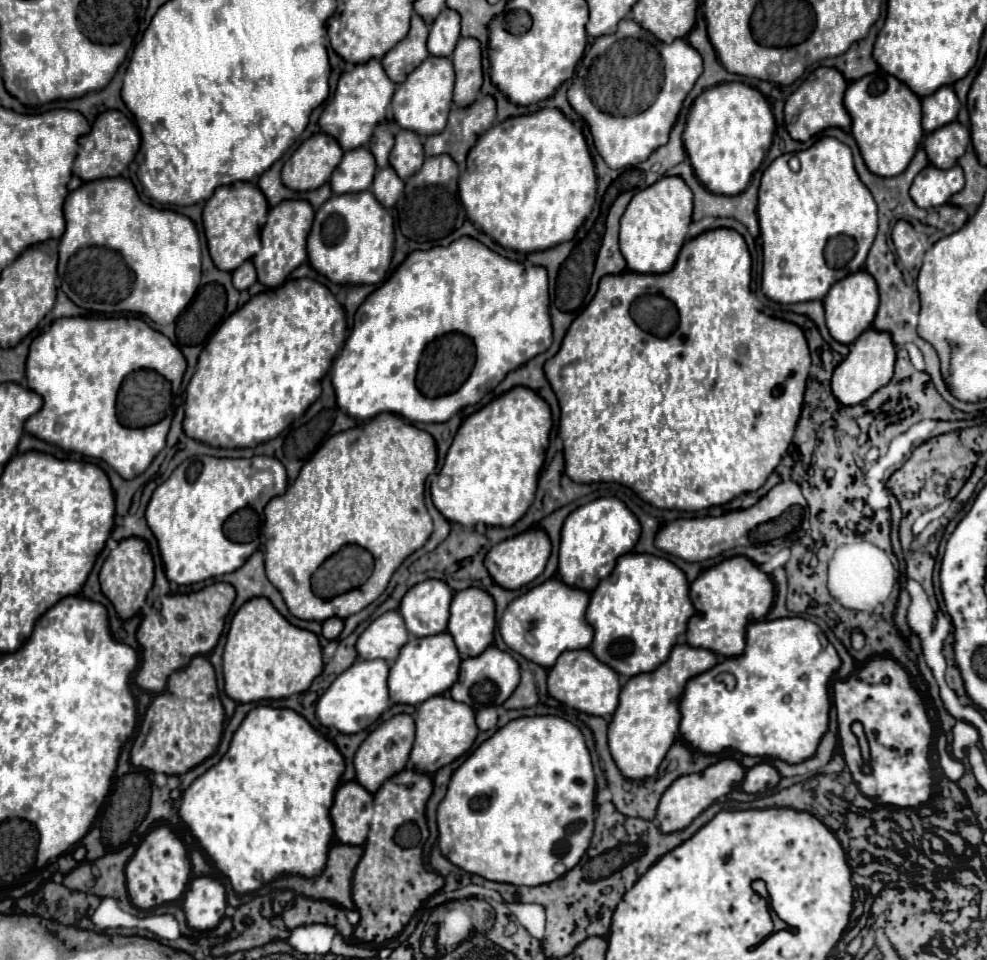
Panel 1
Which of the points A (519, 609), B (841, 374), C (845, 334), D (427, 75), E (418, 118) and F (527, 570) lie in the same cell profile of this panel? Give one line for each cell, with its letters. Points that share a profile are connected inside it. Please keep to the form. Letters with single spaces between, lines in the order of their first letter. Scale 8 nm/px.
A
B
C
D E
F

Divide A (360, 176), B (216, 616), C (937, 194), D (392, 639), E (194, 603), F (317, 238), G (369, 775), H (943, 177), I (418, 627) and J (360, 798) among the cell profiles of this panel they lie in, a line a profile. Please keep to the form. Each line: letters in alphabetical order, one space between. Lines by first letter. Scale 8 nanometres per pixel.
A
B E
C H
D
F
G
I
J

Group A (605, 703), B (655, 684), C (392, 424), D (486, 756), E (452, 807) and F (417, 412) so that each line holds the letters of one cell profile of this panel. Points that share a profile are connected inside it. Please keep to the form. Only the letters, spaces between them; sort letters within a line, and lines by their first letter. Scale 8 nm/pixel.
A
B
C
D E
F

